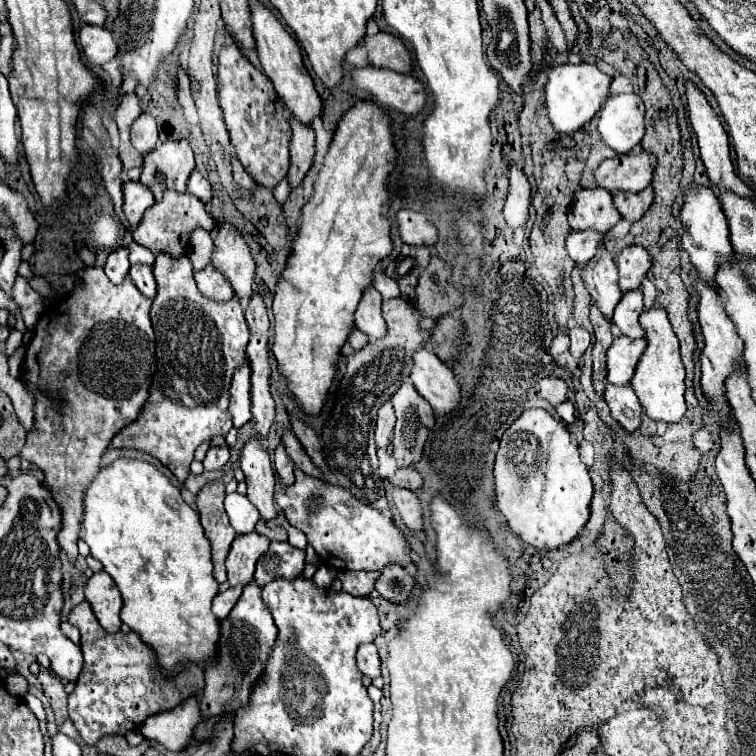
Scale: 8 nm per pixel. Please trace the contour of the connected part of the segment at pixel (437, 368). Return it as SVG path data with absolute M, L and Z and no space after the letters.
M425 347L417 349L413 355L411 381L421 397L425 397L431 407L439 413L451 411L459 403L459 385L451 369L429 353Z

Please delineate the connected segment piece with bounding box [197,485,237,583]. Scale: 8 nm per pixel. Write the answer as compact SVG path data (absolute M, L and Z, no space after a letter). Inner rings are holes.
M205 485L197 493L197 507L201 515L201 525L205 529L207 539L211 541L211 553L213 553L213 575L217 583L227 581L225 573L225 559L231 549L233 539L237 537L235 529L229 523L229 517L223 509L225 499L225 487L223 485Z

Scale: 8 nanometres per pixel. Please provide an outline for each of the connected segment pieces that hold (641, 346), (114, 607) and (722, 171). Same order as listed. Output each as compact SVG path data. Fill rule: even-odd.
M625 335L615 337L611 347L607 349L607 381L615 385L627 385L635 373L637 361L645 351L647 341L631 339Z
M105 571L95 573L87 585L85 585L85 599L91 603L93 613L97 615L99 623L107 627L109 633L115 633L121 629L121 593L111 581L111 577Z
M691 81L685 83L685 89L687 89L687 107L689 107L689 119L691 119L691 125L697 133L697 139L699 139L699 151L701 151L701 159L707 167L707 175L711 179L713 185L719 185L723 189L731 189L735 193L743 193L743 197L753 197L753 191L739 179L739 175L735 173L735 167L731 163L731 153L729 153L729 137L727 137L727 131L723 127L723 123L719 121L717 113L713 111L713 107L707 103L703 91L699 91Z

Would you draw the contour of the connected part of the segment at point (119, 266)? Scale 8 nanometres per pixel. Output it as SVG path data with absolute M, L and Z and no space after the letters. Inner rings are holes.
M121 247L121 249L115 249L115 251L107 257L105 273L107 273L107 277L109 277L115 285L119 285L119 283L127 277L127 273L129 273L129 259L127 259L127 255L129 255L127 247Z

